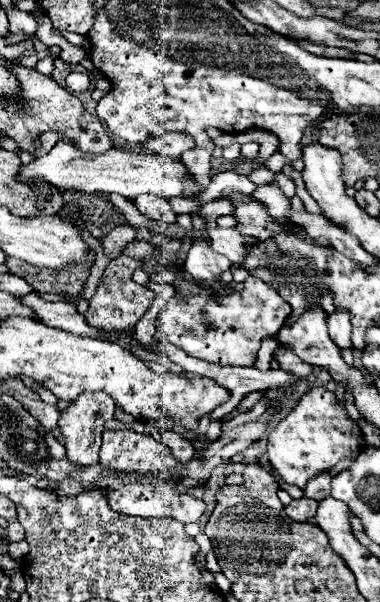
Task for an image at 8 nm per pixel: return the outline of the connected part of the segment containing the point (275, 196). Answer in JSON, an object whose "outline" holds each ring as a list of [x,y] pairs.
{"outline":[[[268,183],[257,186],[253,198],[261,200],[267,206],[267,210],[269,210],[271,216],[283,216],[291,208],[289,206],[289,198],[285,198],[285,194],[275,184]]]}

